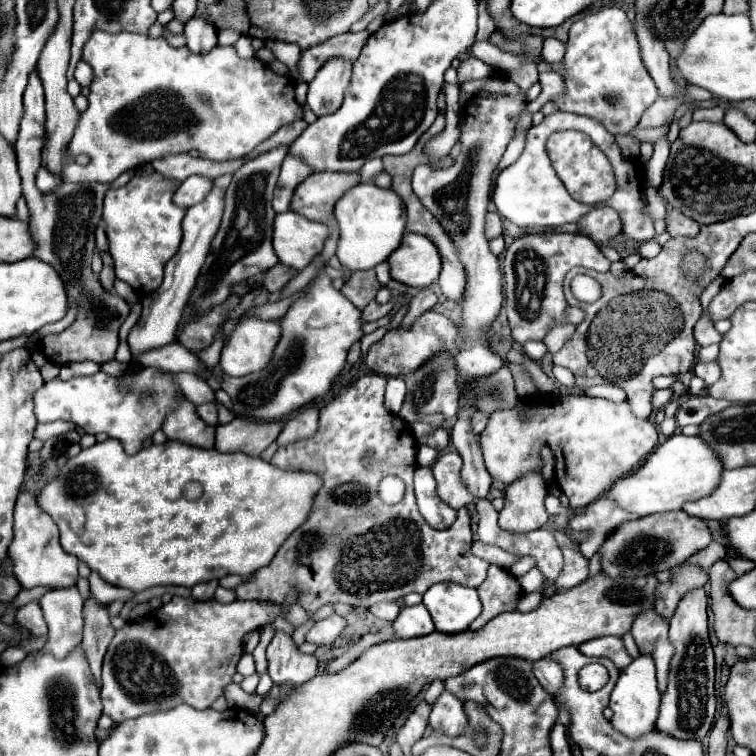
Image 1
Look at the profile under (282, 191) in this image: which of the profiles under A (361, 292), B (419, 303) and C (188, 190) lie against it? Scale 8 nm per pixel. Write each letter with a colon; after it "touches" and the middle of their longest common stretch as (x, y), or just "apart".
A: apart
B: apart
C: apart

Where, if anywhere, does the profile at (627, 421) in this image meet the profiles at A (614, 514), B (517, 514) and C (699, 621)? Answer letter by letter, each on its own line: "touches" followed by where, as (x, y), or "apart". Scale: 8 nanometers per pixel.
A: touches (589, 504)
B: touches (523, 474)
C: apart

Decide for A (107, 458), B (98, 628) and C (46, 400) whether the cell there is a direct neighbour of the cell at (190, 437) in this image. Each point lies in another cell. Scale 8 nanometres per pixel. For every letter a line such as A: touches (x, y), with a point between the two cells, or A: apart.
A: touches (190, 445)
B: apart
C: touches (171, 412)

